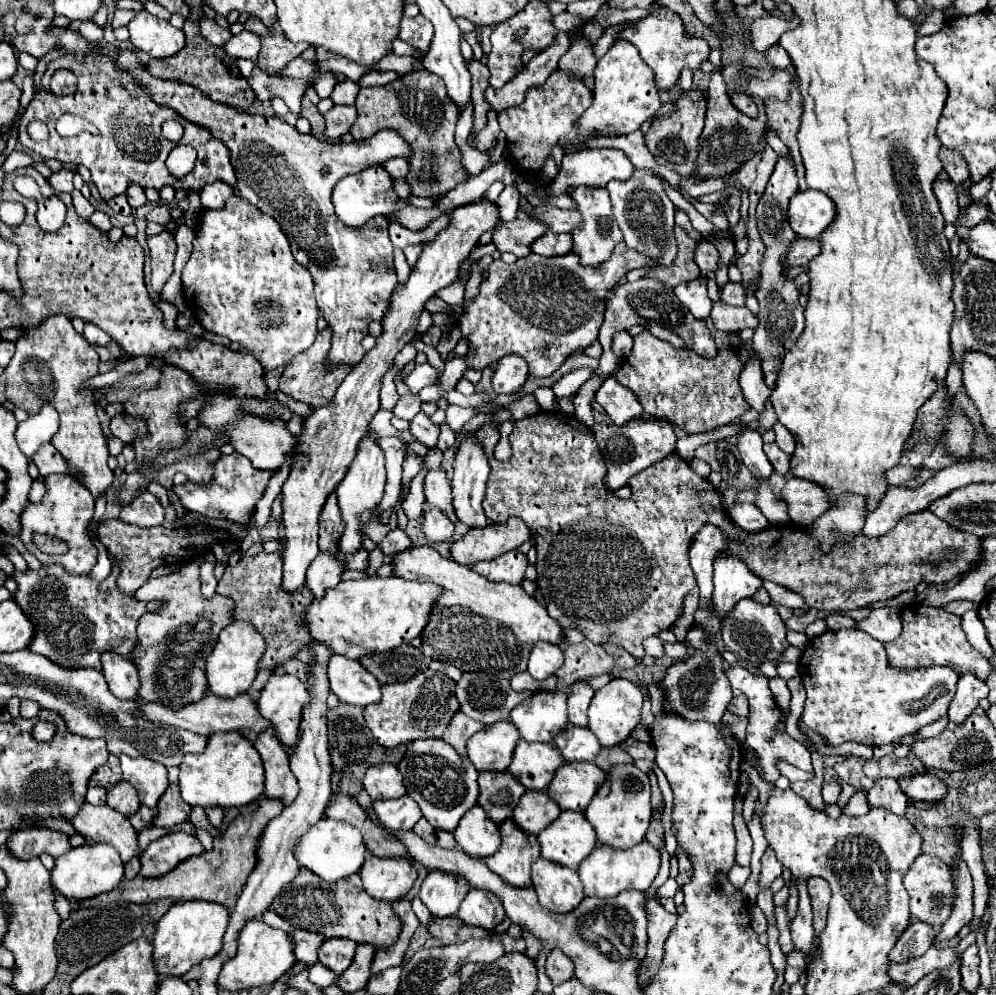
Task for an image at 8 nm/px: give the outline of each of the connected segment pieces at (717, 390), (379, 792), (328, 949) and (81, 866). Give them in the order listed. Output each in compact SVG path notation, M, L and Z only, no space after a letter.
M641 332L633 340L633 352L621 362L615 378L639 398L651 418L667 420L687 434L697 434L737 422L749 410L737 382L743 362L735 348L721 348L715 358L701 358L693 350L673 348L651 332Z
M377 764L365 772L363 786L371 800L401 798L407 794L401 772L393 764Z
M329 938L321 944L319 950L319 964L333 970L337 976L347 970L357 950L357 942L345 938Z
M85 844L79 848L71 848L63 856L55 858L55 868L51 872L51 884L57 892L61 892L71 902L83 902L95 898L103 892L117 888L123 878L123 862L117 850L109 844Z

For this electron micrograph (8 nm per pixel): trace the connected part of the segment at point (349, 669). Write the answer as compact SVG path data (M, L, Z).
M333 654L329 658L327 676L331 682L331 692L345 704L369 706L381 700L381 684L357 660Z

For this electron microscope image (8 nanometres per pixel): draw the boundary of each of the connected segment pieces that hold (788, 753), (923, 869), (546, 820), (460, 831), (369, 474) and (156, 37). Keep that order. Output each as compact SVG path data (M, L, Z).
M740 666L729 668L726 674L733 689L741 690L749 700L749 724L747 724L745 744L759 756L759 764L765 772L765 778L771 782L775 782L779 778L779 770L775 768L775 762L779 758L785 758L789 764L793 764L805 772L811 772L811 754L807 752L807 748L801 742L793 740L789 734L775 734L775 724L781 718L781 710L773 698L773 692L769 690L769 680L765 676L755 676Z
M921 854L915 858L903 878L903 886L911 896L911 914L935 928L941 928L953 910L953 876L951 868L937 856Z
M527 790L513 810L513 822L525 834L539 834L561 814L561 808L545 794Z
M481 806L467 810L453 832L455 842L473 858L487 858L499 850L499 826L495 826Z
M363 438L359 442L359 450L357 456L353 460L353 464L349 466L345 478L339 482L337 486L337 498L339 498L339 510L341 510L341 518L345 524L345 530L337 542L337 552L357 552L361 550L363 544L363 534L361 534L361 522L359 516L365 510L375 510L383 498L383 488L385 488L385 458L381 448L377 446L377 442L373 438Z
M139 10L127 28L131 32L133 46L153 58L173 56L185 46L183 30L173 28L167 20L161 20L147 10Z

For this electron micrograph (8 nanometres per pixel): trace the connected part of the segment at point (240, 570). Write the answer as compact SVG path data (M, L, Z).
M255 542L243 556L237 566L227 566L223 578L219 580L217 592L235 600L235 620L251 622L257 632L265 638L265 654L259 662L259 668L275 668L285 660L293 658L309 642L309 632L303 622L305 610L309 608L313 594L303 588L297 592L285 592L281 588L283 560L277 554L265 554L263 544Z

